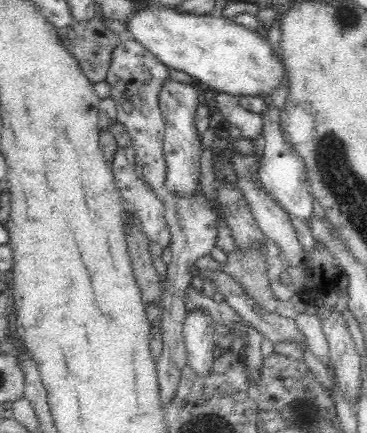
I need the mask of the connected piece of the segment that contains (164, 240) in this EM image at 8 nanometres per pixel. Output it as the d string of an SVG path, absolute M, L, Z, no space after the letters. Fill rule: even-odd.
M118 146L109 166L112 169L117 189L120 190L125 213L134 214L134 217L140 221L141 230L150 240L157 242L162 247L170 246L170 229L164 214L164 202L157 198L153 189L142 182L139 171L131 161L127 149Z

